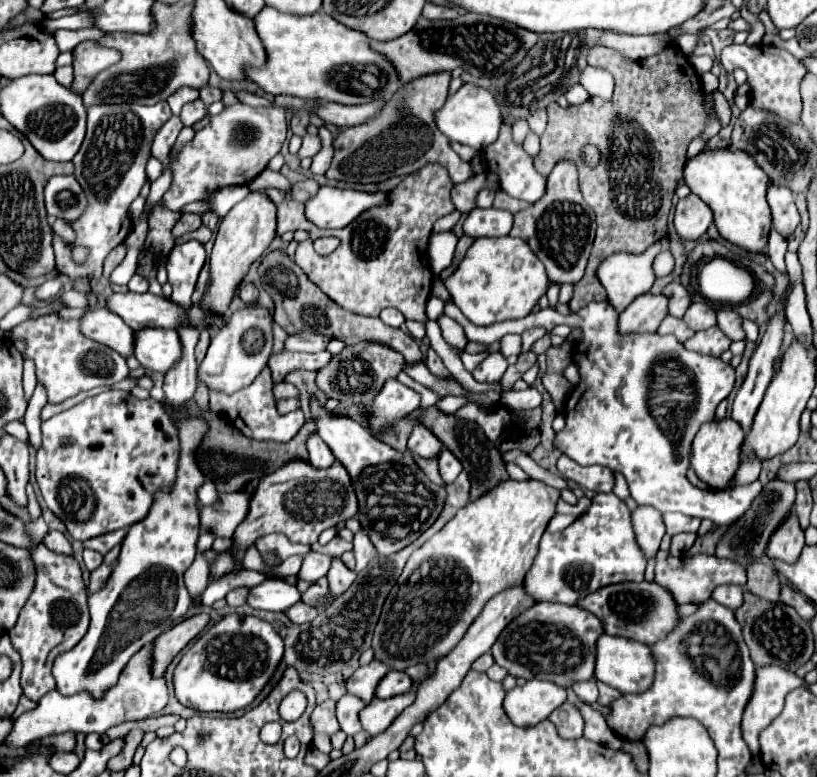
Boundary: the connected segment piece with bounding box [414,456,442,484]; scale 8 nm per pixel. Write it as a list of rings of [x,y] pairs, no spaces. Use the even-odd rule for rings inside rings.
[[[414,456],[414,462],[418,466],[422,466],[422,470],[426,472],[426,476],[434,482],[434,484],[442,484],[440,474],[438,474],[438,456],[434,456],[434,460],[422,460],[420,456]]]

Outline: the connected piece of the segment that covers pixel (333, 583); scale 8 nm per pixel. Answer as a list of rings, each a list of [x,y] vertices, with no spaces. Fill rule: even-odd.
[[[332,558],[332,564],[330,564],[330,570],[328,570],[328,576],[326,578],[330,582],[330,590],[336,596],[340,596],[354,582],[356,572],[354,570],[348,570],[340,558]]]

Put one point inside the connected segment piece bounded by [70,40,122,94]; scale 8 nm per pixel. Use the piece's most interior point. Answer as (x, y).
(90, 58)

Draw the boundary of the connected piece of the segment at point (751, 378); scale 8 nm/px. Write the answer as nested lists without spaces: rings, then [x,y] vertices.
[[[782,314],[772,316],[768,330],[764,334],[764,338],[760,340],[750,364],[748,364],[748,372],[746,378],[742,382],[742,386],[738,388],[738,394],[734,398],[732,404],[732,418],[736,422],[742,424],[742,428],[750,430],[752,426],[752,418],[764,398],[764,392],[774,376],[774,368],[772,362],[776,356],[780,356],[780,344],[782,344]]]

